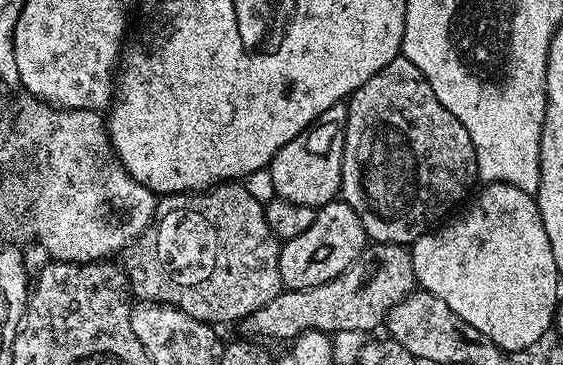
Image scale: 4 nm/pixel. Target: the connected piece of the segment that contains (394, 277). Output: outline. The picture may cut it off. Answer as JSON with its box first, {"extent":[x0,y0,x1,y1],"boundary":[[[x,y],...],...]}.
{"extent":[238,243,417,342],"boundary":[[[369,243],[364,253],[360,255],[342,275],[326,282],[322,286],[303,288],[302,290],[281,290],[266,306],[254,310],[246,319],[239,321],[238,328],[252,338],[264,338],[269,336],[272,340],[285,340],[291,342],[298,334],[302,334],[307,328],[313,328],[319,332],[333,334],[340,330],[354,330],[365,334],[372,334],[376,327],[385,323],[388,312],[398,302],[402,302],[417,287],[414,272],[414,262],[411,251],[405,245],[394,243]]]}

